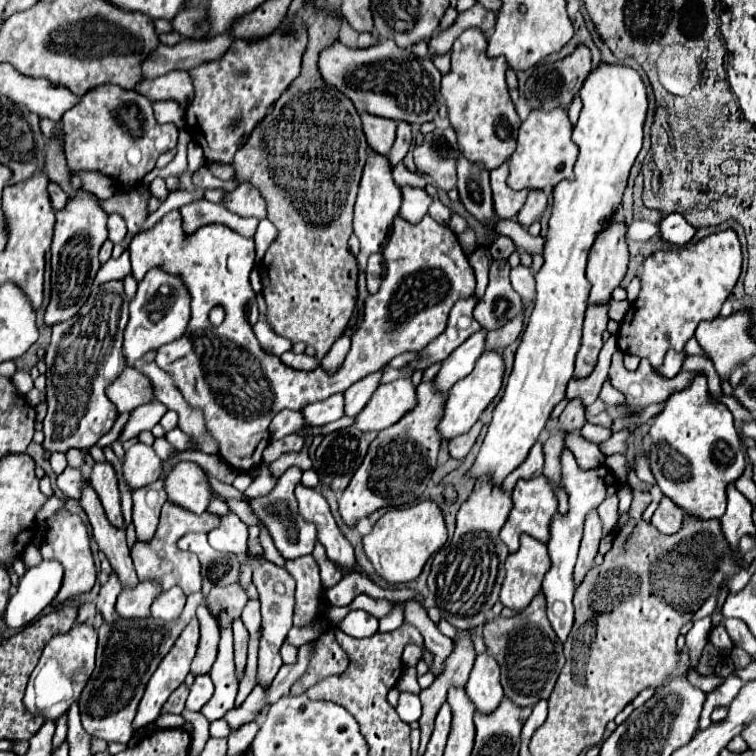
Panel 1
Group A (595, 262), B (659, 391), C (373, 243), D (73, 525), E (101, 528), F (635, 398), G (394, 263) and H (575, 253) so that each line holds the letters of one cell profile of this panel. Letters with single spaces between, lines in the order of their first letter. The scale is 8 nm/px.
A
B F
C
D
E
G
H

